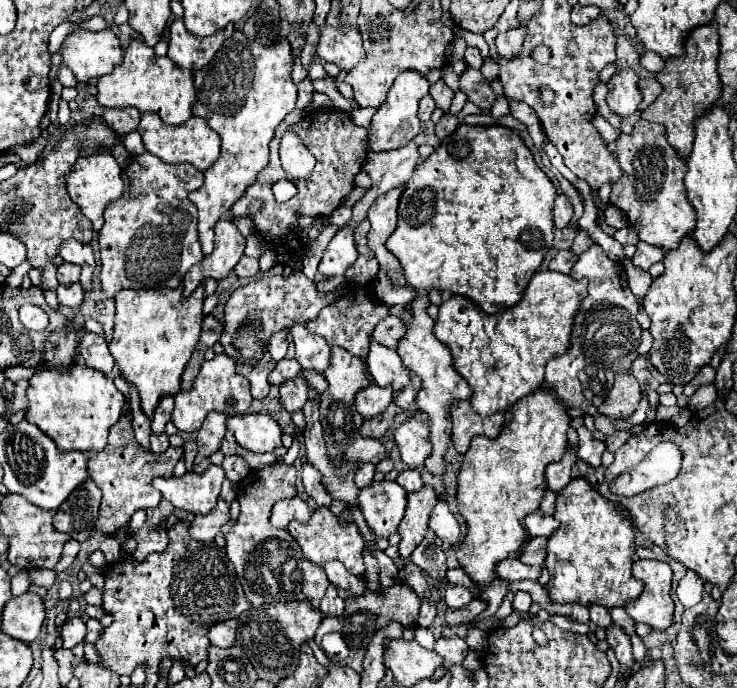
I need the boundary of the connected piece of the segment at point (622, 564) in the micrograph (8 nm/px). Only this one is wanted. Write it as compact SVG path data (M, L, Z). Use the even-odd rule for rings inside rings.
M579 477L579 479L573 479L563 491L559 491L555 519L561 521L561 527L549 537L547 559L545 559L545 567L551 573L551 581L547 587L551 601L581 603L585 607L603 605L611 609L611 607L625 607L627 603L639 599L643 591L643 583L639 583L631 575L631 565L633 565L631 557L635 553L633 523L629 519L629 513L621 505L603 499L597 489L593 489L585 479Z

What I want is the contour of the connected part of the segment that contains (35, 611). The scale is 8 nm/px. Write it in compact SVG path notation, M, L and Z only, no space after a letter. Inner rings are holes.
M23 593L11 597L3 609L3 633L23 641L33 643L41 631L45 619L43 599L33 593Z

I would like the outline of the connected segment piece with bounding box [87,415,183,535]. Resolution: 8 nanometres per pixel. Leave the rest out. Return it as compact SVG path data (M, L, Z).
M123 415L119 423L115 423L109 431L109 443L103 451L89 451L87 463L89 463L89 477L99 485L103 497L101 497L101 511L99 519L95 523L95 529L103 535L113 535L117 529L125 527L131 519L131 515L137 509L155 509L161 501L161 493L151 485L155 477L171 477L175 463L181 459L183 449L169 447L165 453L157 455L151 451L143 451L139 443L133 437L131 419Z

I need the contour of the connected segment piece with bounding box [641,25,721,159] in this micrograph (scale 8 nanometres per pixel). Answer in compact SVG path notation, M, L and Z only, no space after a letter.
M703 25L691 31L685 41L687 53L665 63L665 69L657 73L657 81L663 85L663 93L651 103L641 117L665 125L665 137L681 159L687 159L695 139L695 119L705 115L721 97L721 81L717 75L719 35L711 25Z

